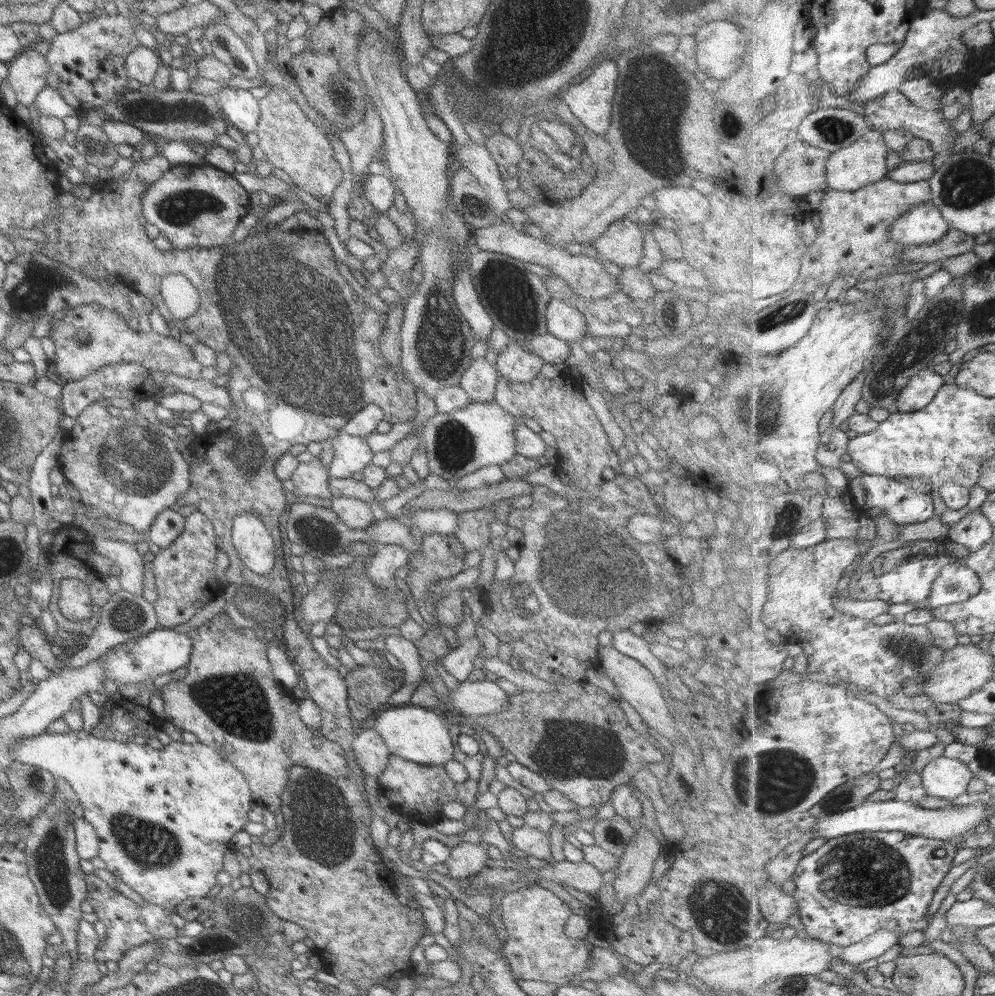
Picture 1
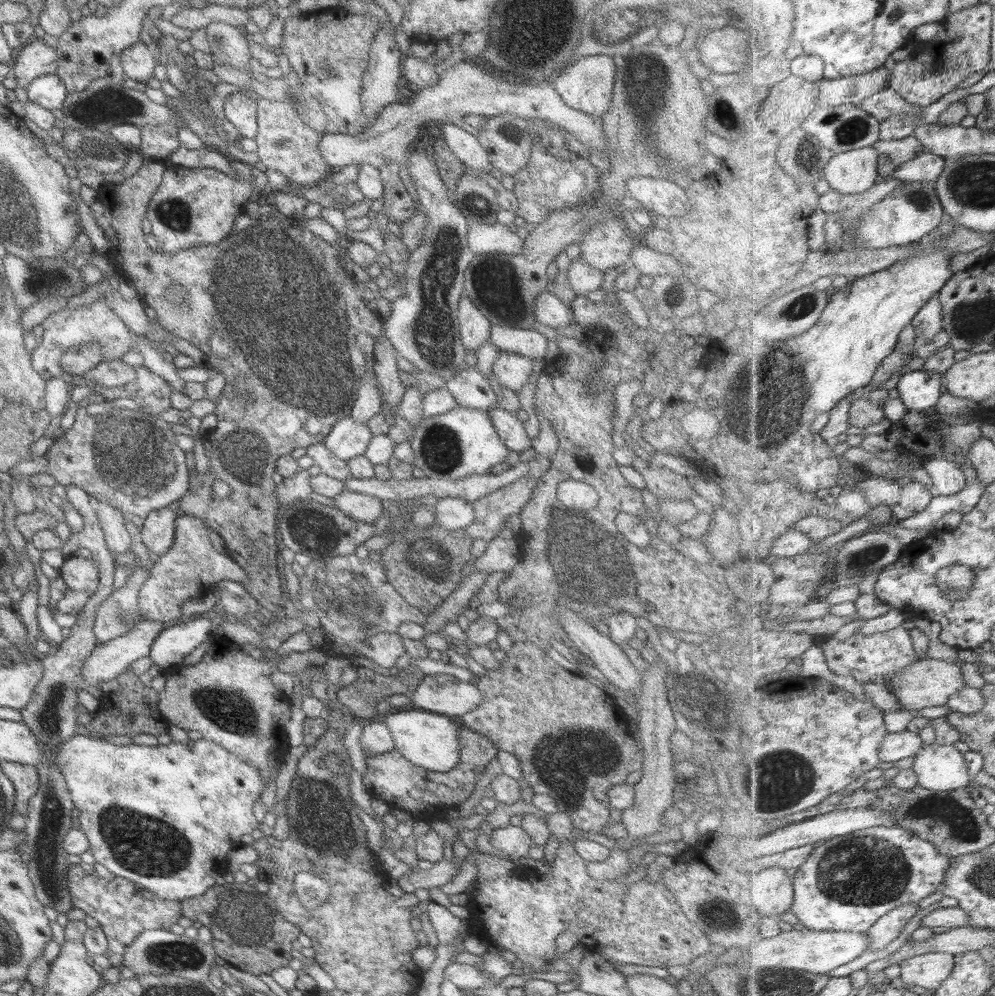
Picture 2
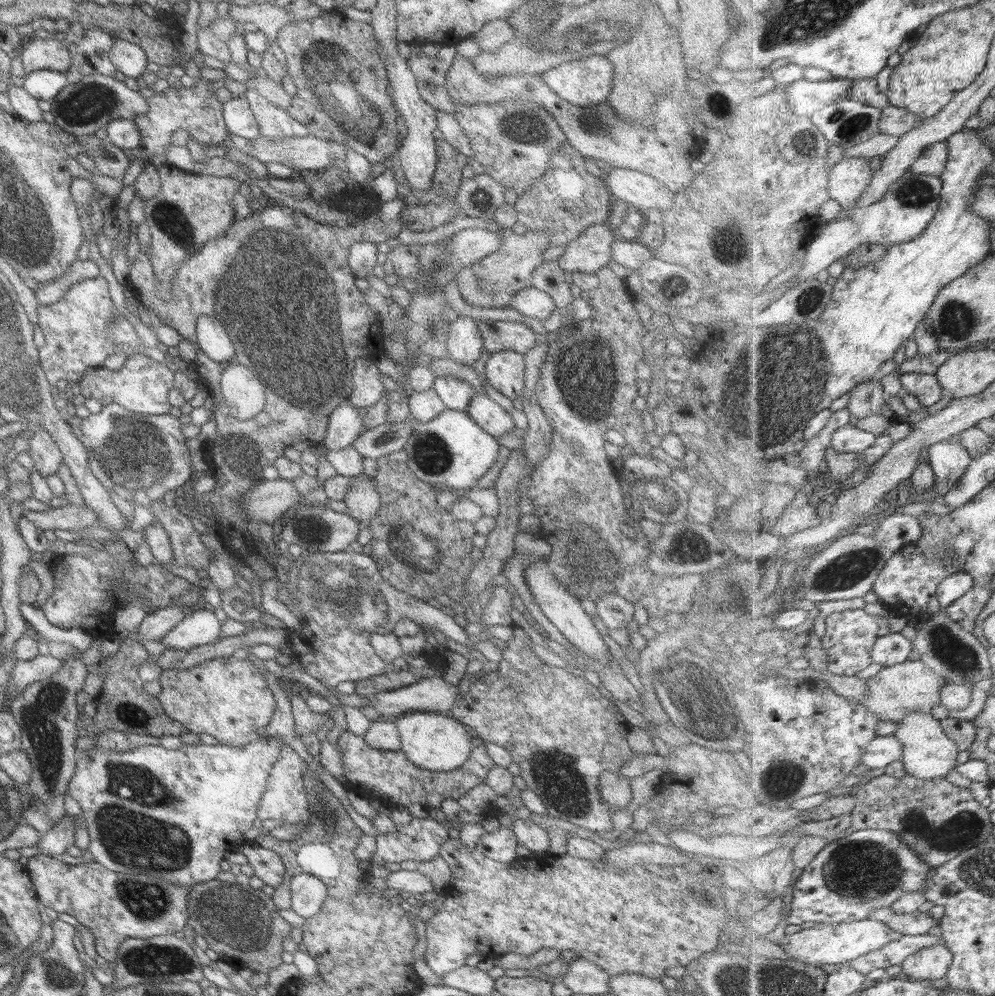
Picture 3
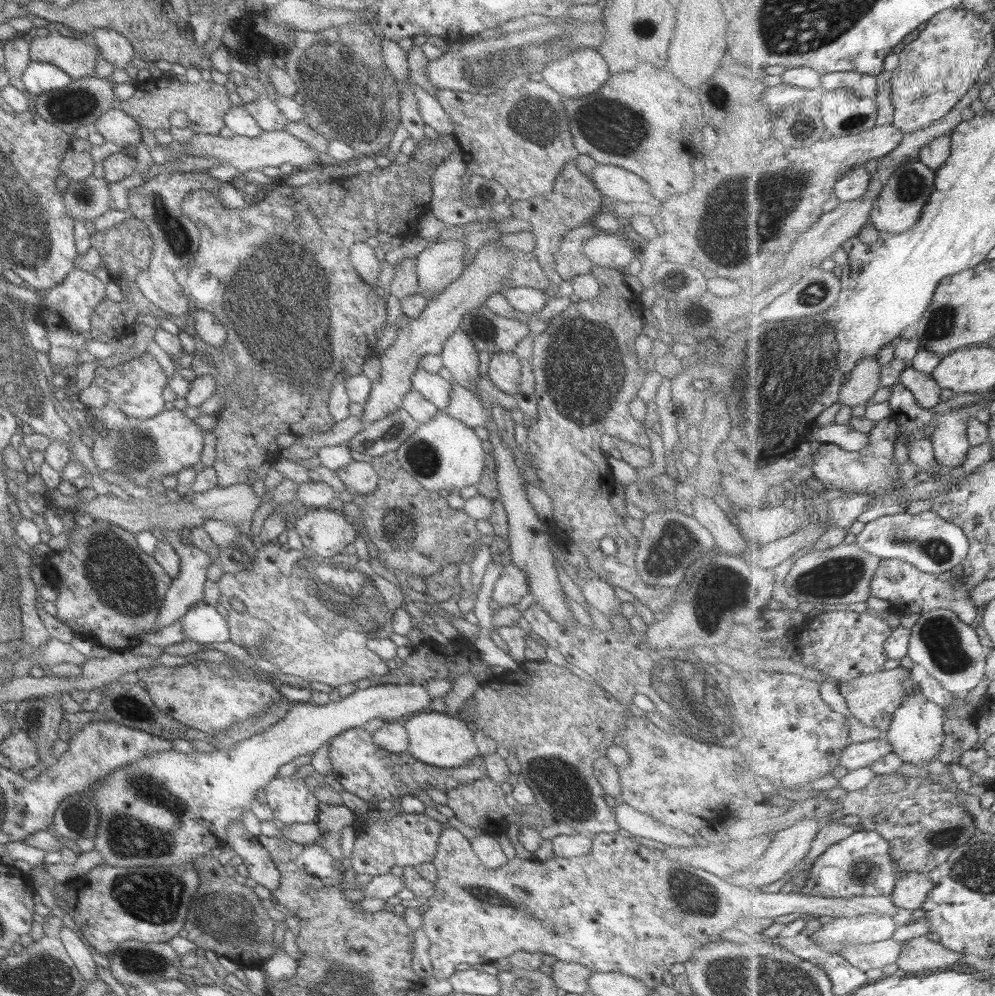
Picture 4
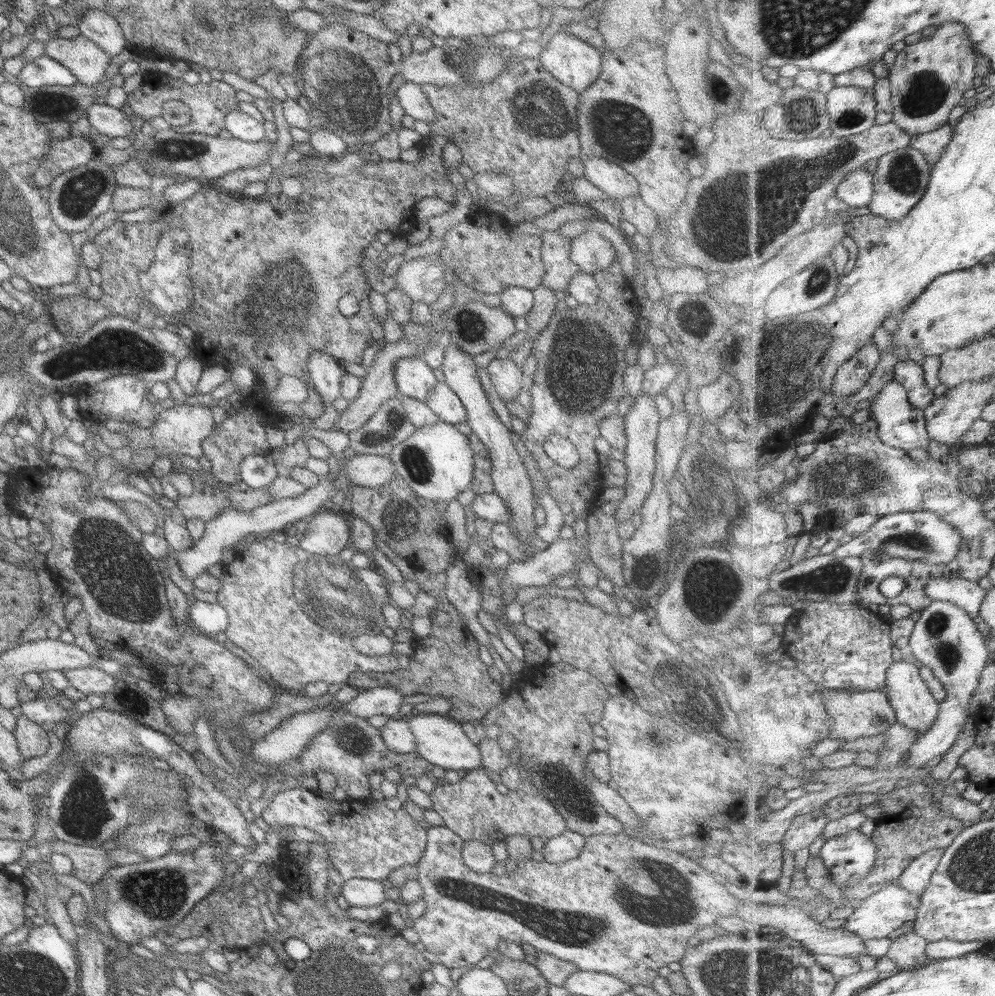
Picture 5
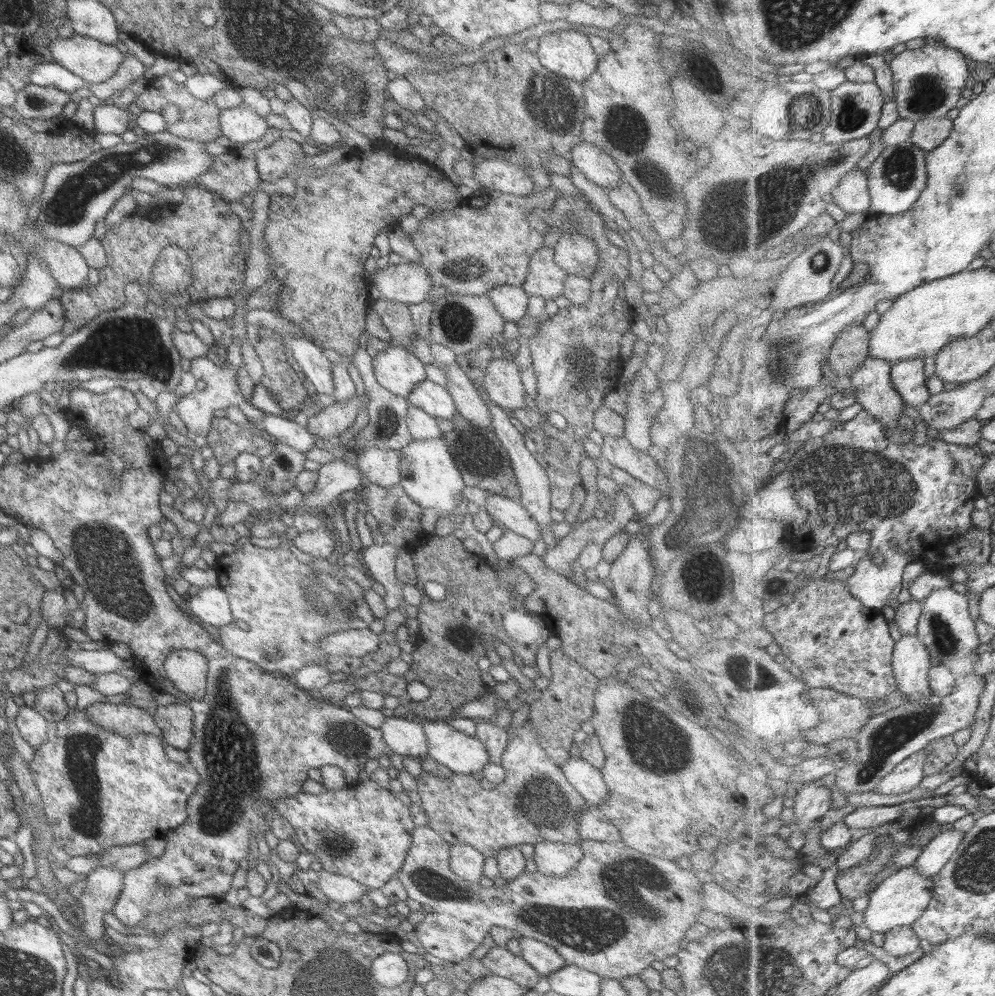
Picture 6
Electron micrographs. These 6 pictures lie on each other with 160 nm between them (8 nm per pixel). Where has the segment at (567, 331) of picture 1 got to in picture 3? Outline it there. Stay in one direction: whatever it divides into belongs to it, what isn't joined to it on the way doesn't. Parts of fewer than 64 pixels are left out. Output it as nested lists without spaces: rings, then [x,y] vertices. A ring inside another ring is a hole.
[[[530,287],[510,298],[509,307],[522,314],[524,318],[545,321],[553,312],[554,305],[547,294]]]

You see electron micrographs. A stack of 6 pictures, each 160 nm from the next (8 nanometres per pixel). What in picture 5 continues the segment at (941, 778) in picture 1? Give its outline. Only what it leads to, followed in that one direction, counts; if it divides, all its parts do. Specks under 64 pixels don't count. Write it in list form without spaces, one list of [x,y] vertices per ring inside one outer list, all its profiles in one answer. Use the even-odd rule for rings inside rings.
[[[902,659],[895,661],[889,667],[885,689],[888,692],[897,721],[907,728],[916,730],[917,734],[927,733],[939,716],[940,701],[934,697],[929,685],[923,680],[919,664],[905,662]]]

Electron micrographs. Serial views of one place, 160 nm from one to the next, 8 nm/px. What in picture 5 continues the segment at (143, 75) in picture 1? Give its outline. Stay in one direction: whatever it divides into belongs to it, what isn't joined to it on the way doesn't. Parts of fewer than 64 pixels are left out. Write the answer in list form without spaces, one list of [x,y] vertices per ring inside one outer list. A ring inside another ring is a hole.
[[[86,10],[78,22],[79,35],[94,42],[107,56],[119,54],[126,44],[118,22],[102,10]]]

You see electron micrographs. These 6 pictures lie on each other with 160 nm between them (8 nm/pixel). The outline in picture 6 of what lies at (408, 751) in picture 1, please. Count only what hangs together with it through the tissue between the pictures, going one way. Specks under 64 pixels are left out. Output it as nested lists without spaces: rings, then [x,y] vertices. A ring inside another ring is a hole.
[[[447,719],[436,721],[420,722],[426,740],[425,755],[433,762],[447,768],[452,774],[473,775],[480,773],[482,766],[488,762],[486,748],[474,736],[467,736],[465,733],[456,731],[451,725],[447,724]]]

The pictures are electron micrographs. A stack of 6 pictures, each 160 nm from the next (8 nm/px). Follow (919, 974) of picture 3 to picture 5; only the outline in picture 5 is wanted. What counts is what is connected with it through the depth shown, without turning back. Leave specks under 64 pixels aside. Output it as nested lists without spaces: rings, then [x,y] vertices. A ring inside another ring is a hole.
[[[912,930],[893,939],[885,955],[897,964],[897,970],[915,970],[936,961],[927,954],[929,943],[926,938]]]

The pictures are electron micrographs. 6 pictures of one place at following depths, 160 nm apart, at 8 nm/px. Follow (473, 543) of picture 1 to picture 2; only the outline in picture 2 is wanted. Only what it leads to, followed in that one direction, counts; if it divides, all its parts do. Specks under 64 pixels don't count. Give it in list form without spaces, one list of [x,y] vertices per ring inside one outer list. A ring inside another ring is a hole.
[[[535,454],[534,459],[527,463],[528,469],[523,478],[518,478],[515,482],[502,486],[496,491],[474,500],[471,504],[474,514],[473,520],[462,529],[465,536],[468,536],[471,541],[479,538],[479,540],[484,540],[485,542],[489,542],[492,538],[497,537],[498,532],[504,528],[503,524],[505,524],[506,518],[519,513],[524,503],[531,501],[530,492],[532,491],[534,482],[548,469],[550,459]]]

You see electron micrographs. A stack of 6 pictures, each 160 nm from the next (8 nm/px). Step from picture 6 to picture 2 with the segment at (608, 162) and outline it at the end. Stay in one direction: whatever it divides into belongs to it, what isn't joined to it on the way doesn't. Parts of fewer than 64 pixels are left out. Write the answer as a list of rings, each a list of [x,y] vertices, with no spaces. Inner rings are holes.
[[[636,176],[626,180],[626,192],[639,202],[639,208],[665,216],[681,216],[689,204],[681,188],[665,179]]]

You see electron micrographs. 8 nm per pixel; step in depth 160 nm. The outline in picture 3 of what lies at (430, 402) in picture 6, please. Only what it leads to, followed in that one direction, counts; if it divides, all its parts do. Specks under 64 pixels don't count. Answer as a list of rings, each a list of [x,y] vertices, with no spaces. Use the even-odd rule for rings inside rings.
[[[476,394],[463,412],[489,436],[497,438],[507,432],[514,432],[515,426],[511,415],[486,395]]]

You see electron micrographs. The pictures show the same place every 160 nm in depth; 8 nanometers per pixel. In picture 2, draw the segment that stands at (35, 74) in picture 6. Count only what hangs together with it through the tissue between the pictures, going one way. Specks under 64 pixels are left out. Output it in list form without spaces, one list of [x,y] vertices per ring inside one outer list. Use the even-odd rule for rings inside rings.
[[[56,74],[35,78],[26,86],[25,92],[28,102],[49,111],[61,109],[67,93]]]

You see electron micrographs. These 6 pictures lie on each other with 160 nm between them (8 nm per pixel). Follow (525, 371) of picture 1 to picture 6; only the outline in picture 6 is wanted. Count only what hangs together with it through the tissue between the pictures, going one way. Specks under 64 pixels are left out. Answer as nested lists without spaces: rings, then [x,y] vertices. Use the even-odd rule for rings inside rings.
[[[492,359],[483,372],[482,394],[502,409],[512,411],[525,406],[520,371],[513,361]]]

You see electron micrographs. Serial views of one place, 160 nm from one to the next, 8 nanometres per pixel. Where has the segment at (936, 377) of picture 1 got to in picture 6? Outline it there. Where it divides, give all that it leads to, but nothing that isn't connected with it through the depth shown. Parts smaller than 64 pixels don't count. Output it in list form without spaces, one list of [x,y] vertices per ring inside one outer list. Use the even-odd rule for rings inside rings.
[[[923,358],[905,360],[892,366],[891,378],[895,388],[906,404],[921,407],[929,399],[931,392],[923,368]]]

